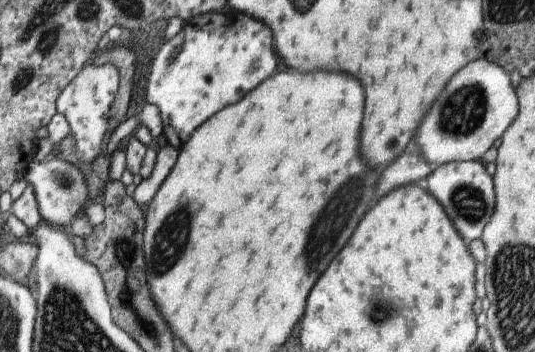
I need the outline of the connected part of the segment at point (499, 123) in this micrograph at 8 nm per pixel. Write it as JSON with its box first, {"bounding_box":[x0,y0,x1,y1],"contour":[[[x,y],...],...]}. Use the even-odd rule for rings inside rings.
{"bounding_box":[411,57,518,166],"contour":[[[480,57],[450,79],[442,95],[432,103],[418,125],[411,148],[434,166],[470,160],[483,161],[482,155],[518,117],[518,102],[509,72],[501,64]]]}

